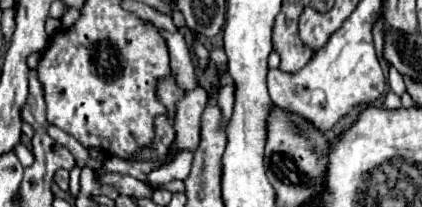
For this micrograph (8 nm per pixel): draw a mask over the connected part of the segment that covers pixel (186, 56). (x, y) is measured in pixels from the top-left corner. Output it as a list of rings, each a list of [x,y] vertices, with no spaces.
[[[162,30],[162,36],[166,38],[168,50],[170,50],[170,60],[172,60],[172,70],[176,76],[176,84],[182,90],[190,90],[190,86],[196,86],[196,68],[188,50],[188,44],[180,32],[166,32]]]

